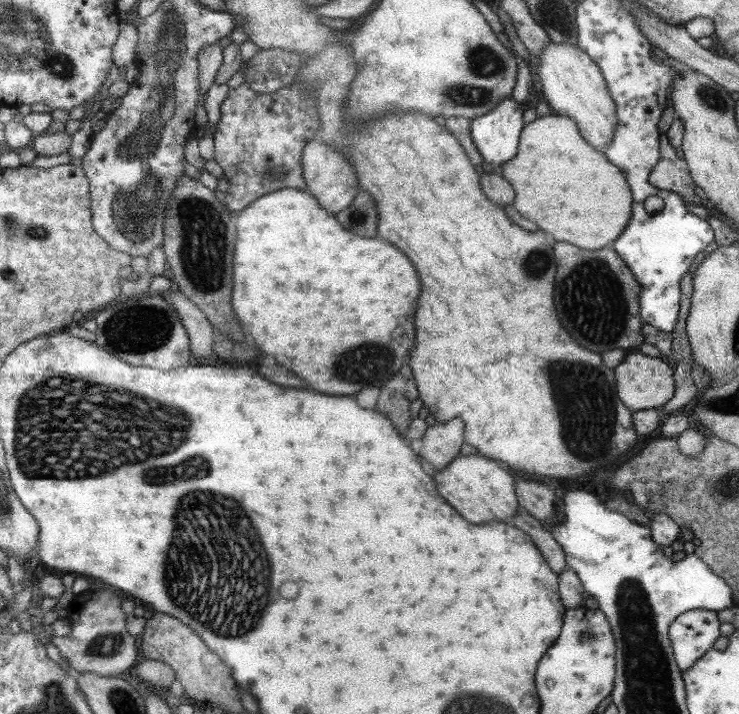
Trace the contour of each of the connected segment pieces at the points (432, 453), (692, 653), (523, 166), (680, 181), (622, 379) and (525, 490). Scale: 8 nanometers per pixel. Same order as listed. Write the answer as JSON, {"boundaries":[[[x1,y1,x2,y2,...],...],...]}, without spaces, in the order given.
{"boundaries":[[[460,417,429,426,422,437,418,456,430,462,430,470,446,468,460,455,460,446,465,442,464,431,464,422]],[[696,609,680,615,671,624,670,637,675,660,682,672,696,661,720,638,720,619,711,610]],[[552,113,548,116,538,117,533,122,529,123,527,127,524,127,519,139,519,152,516,152,516,156,514,156,512,160,508,160,508,162,501,167,502,176,515,190,513,205,522,216,528,216,528,218,530,218,532,222,536,222,542,230,552,232,554,238,556,238,558,242,570,242,570,244,576,244,576,246,581,249,599,251,600,248,612,246,615,240,623,234,624,230,627,228,627,224,631,222,632,204,635,202,627,176,624,175,621,169,612,166,610,162,604,150,597,149,594,145,588,143,588,140,584,139,584,136,582,136,582,133,579,131,579,125,576,124,576,121,572,119,572,117,558,116]],[[667,133,662,138,662,158,651,172,650,181,656,188,680,193,691,204,702,206,702,199,696,195,696,186,687,161,678,157]],[[643,353,626,354,614,372,619,382,620,400,634,414,638,410,658,410,659,406,663,407,675,395,675,368,661,356,648,357]],[[516,478,516,492,519,493,519,504,539,521,550,518,555,513,554,490,538,484]]]}

